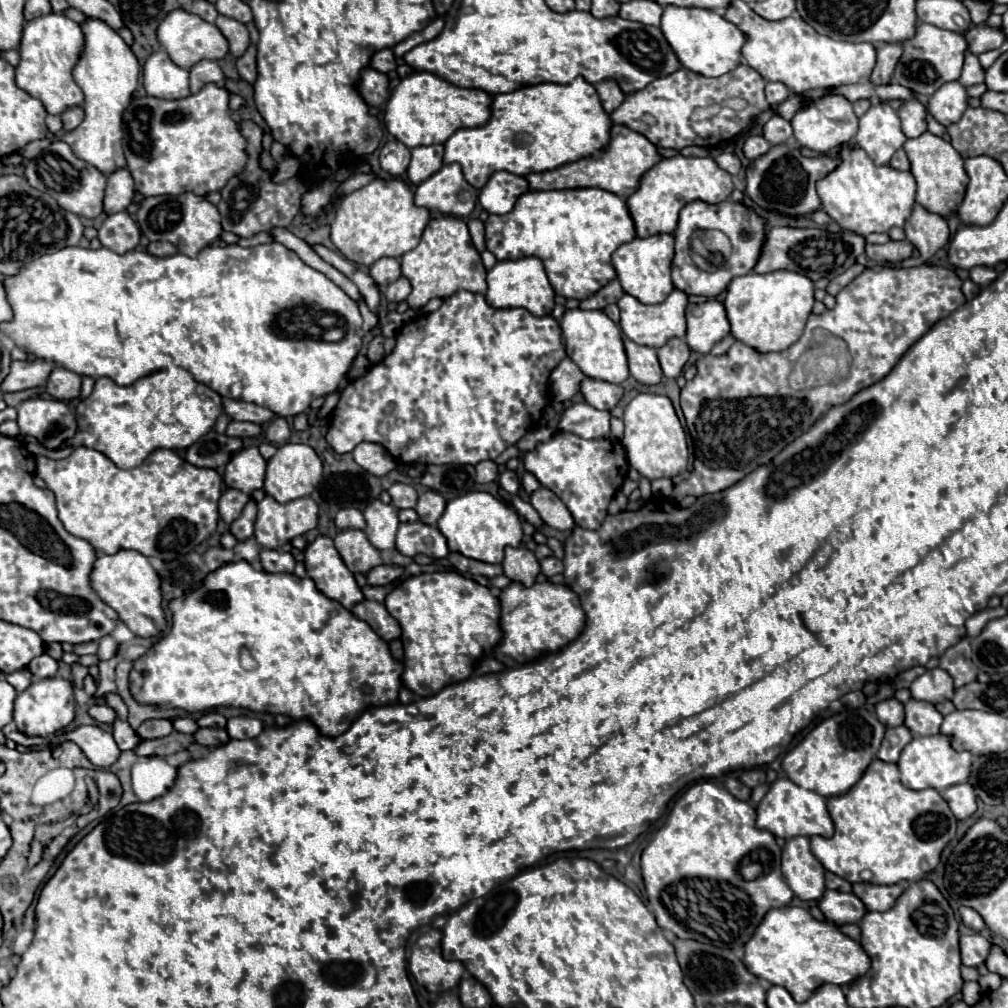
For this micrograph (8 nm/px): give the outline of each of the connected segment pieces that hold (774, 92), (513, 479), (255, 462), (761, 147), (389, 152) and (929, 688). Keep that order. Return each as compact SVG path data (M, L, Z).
M766 83L766 99L770 105L778 105L790 95L790 89L784 83Z
M504 469L504 471L500 473L498 483L500 483L500 487L502 487L504 491L508 491L508 493L512 493L512 495L514 495L514 493L518 491L518 487L520 487L518 475L516 475L514 471L510 471L510 469Z
M246 447L232 455L230 463L224 469L224 483L232 489L252 493L264 483L266 461L258 453L258 447Z
M750 135L750 137L744 141L744 147L742 147L746 159L750 159L750 161L752 161L752 159L758 159L758 157L764 155L768 149L770 149L770 143L768 143L764 137L760 137L760 135Z
M388 141L380 151L380 165L394 177L404 175L410 165L410 149L400 141Z
M936 667L920 675L912 685L910 685L912 697L928 703L940 703L946 699L952 699L954 695L954 683L948 671Z

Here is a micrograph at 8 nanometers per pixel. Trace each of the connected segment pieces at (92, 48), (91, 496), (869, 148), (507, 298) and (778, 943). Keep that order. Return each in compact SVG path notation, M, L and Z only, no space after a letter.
M88 19L82 25L82 31L86 37L86 45L84 55L74 67L74 79L84 93L86 117L74 131L64 133L64 137L60 139L74 149L76 157L88 161L104 175L110 175L112 171L126 165L122 151L122 115L138 87L140 65L132 49L124 43L124 39L104 21Z
M76 447L64 459L48 459L42 455L36 457L36 475L40 475L46 481L46 487L56 495L58 517L64 529L76 537L86 539L98 553L104 555L114 555L120 549L132 549L146 557L172 561L180 555L186 555L188 551L194 551L216 531L222 483L220 475L214 469L200 469L186 463L170 449L158 449L150 453L142 465L126 471L116 467L96 449Z
M874 103L862 117L854 141L876 165L888 165L892 155L906 143L900 117L888 103Z
M536 257L506 259L498 261L488 271L488 293L486 299L492 307L522 307L534 315L548 315L554 309L554 289L546 277L544 265Z
M782 907L768 911L752 939L744 945L744 963L750 973L772 985L782 985L798 1003L802 1003L824 983L850 987L868 971L872 959L864 955L858 941L844 935L836 925L816 921L802 907Z

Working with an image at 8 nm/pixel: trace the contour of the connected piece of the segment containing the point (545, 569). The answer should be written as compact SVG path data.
M546 557L546 559L542 559L542 561L540 561L540 567L542 567L542 573L544 573L546 577L554 577L554 575L558 575L558 573L564 571L564 563L562 563L560 559L556 559L556 557Z

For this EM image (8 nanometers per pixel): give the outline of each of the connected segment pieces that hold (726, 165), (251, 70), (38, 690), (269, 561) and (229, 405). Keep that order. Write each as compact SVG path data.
M722 153L722 155L718 155L716 157L716 163L724 169L724 171L728 171L730 175L738 175L740 173L740 159L734 155L734 153Z
M248 45L246 53L236 61L236 67L242 79L246 79L248 83L256 81L256 45Z
M50 677L32 683L26 691L22 691L16 697L16 707L14 707L14 723L16 727L26 733L26 735L50 735L66 727L74 719L74 709L76 709L76 699L74 699L74 685L72 681L66 681L62 677Z
M262 549L260 563L268 573L294 573L294 557L276 549Z
M224 399L224 411L236 421L250 421L258 425L270 423L274 417L274 413L266 407L260 407L248 401L236 401L236 399Z

